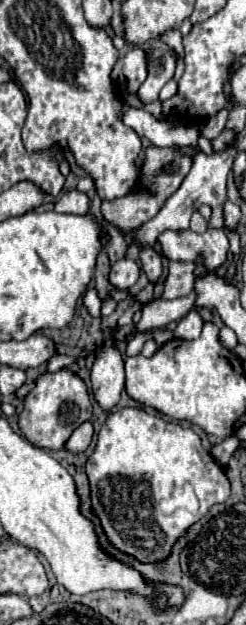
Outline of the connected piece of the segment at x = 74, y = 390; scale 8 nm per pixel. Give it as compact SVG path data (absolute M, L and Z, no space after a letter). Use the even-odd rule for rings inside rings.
M61 369L57 373L43 373L37 379L35 389L25 397L23 405L25 407L19 415L19 429L23 437L39 449L61 451L71 433L91 417L91 401L87 395L87 387L83 379L69 369Z

